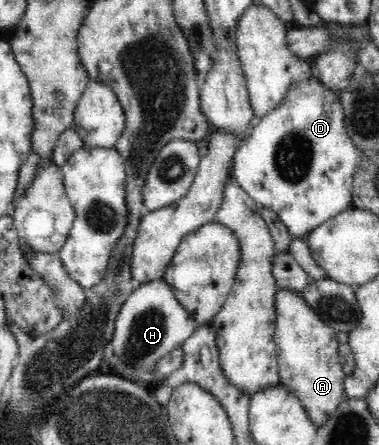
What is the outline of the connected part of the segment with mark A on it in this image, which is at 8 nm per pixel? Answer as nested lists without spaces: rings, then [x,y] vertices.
[[[278,288],[275,295],[276,308],[276,329],[274,332],[274,343],[277,345],[278,354],[278,373],[280,382],[289,391],[295,393],[295,396],[301,403],[311,422],[320,427],[331,416],[331,413],[339,406],[339,403],[345,398],[344,380],[345,375],[339,362],[338,345],[336,331],[325,324],[319,315],[307,304],[300,292],[285,288]]]

